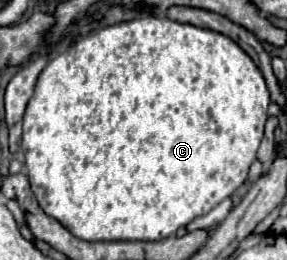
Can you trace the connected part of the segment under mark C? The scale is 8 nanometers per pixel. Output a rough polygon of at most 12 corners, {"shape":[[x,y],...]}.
{"shape":[[137,16],[49,60],[39,206],[163,240],[231,196],[271,92],[229,36]]}

